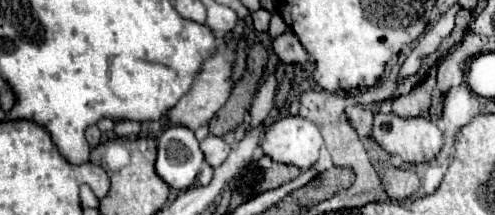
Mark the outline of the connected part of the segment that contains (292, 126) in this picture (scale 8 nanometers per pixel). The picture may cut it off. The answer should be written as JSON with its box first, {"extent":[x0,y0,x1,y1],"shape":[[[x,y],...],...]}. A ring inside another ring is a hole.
{"extent":[261,116,323,170],"shape":[[[285,116],[275,120],[261,140],[261,148],[275,162],[293,164],[299,170],[311,168],[323,148],[319,128],[301,116]]]}

